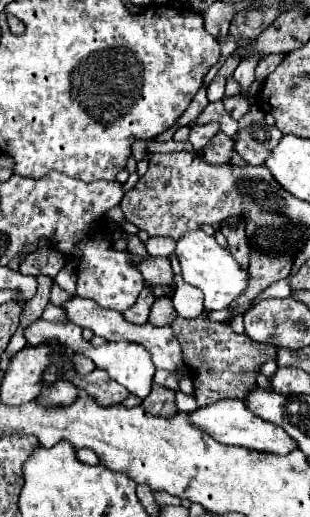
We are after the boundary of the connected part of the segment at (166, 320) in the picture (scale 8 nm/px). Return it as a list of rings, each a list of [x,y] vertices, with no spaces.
[[[170,297],[156,299],[154,305],[152,305],[152,311],[150,311],[150,319],[148,321],[152,325],[164,327],[164,325],[170,325],[174,319],[176,319],[176,309],[172,305],[172,299]]]

